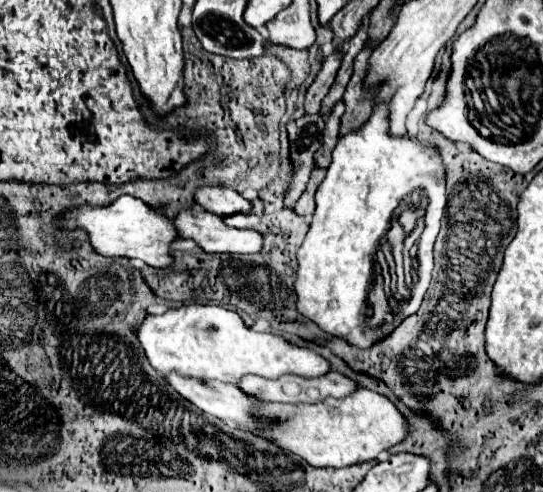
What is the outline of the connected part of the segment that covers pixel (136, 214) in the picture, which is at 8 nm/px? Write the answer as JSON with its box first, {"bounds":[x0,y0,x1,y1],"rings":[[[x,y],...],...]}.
{"bounds":[59,195,179,269],"rings":[[[121,195],[107,207],[93,207],[83,205],[79,209],[73,209],[65,213],[65,217],[59,221],[61,227],[69,223],[85,229],[89,233],[89,241],[93,249],[105,257],[129,257],[129,259],[141,259],[151,267],[165,269],[173,265],[173,241],[179,239],[179,233],[173,225],[173,221],[165,215],[165,207],[153,207],[143,203],[137,197]]]}

